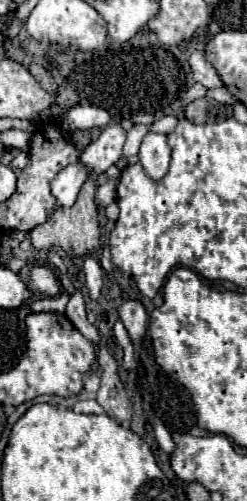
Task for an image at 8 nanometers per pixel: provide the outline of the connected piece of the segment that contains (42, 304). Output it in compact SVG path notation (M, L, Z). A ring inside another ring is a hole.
M62 292L58 296L46 296L46 298L40 298L36 300L30 308L34 312L56 312L56 314L62 314L64 308L66 308L66 302L68 302L68 296Z

